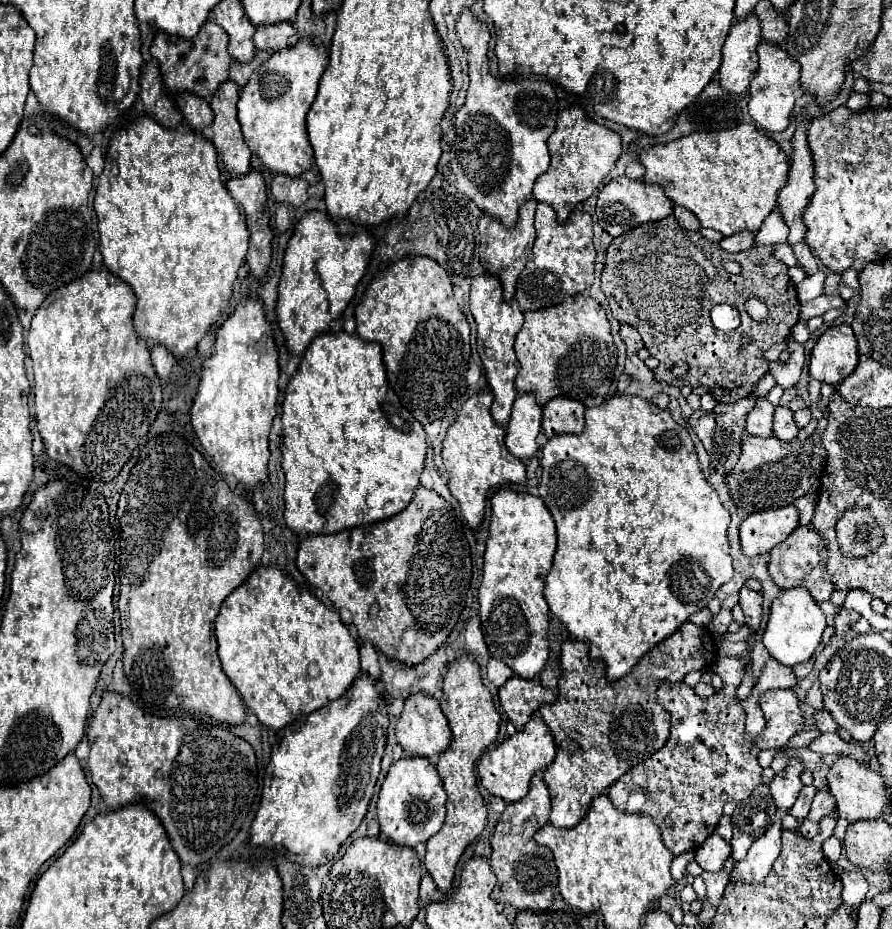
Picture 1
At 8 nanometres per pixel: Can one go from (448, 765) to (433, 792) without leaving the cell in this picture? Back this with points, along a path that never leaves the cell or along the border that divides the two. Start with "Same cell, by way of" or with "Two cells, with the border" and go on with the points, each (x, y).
Two cells, with the border (426, 843), (435, 833), (442, 829), (446, 817), (447, 792), (443, 787), (443, 780), (436, 767)

